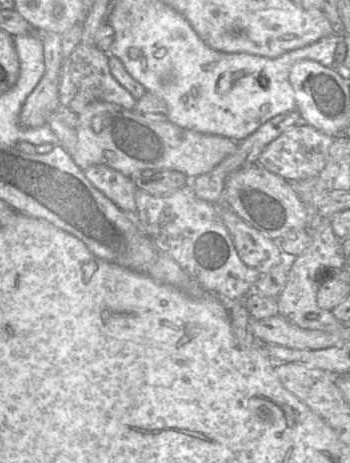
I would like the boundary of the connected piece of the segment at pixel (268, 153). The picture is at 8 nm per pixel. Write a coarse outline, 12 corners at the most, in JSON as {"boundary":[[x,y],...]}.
{"boundary":[[303,123],[258,163],[290,182],[323,170],[334,136]]}

